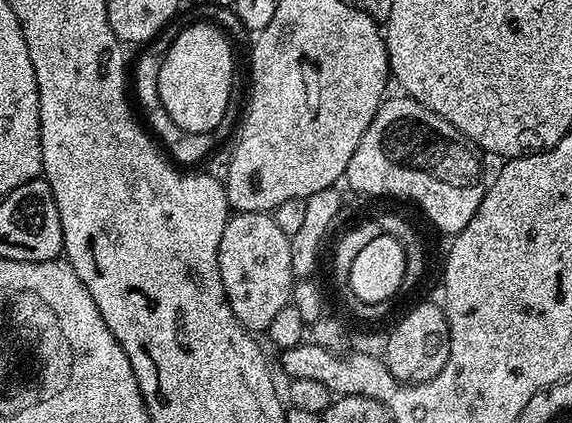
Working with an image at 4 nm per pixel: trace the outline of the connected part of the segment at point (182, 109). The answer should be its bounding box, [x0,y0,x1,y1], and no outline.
[155,21,233,131]

